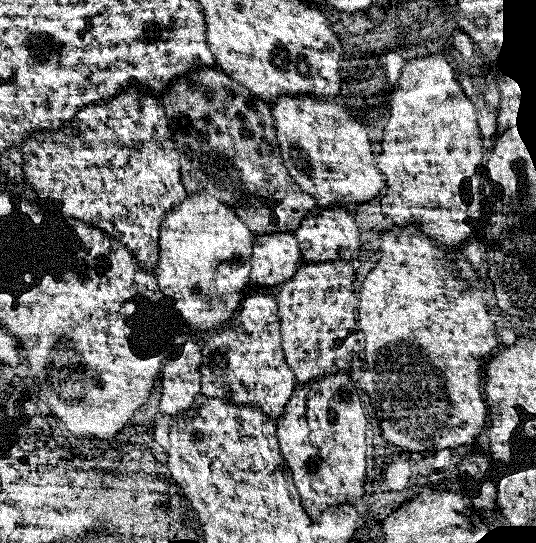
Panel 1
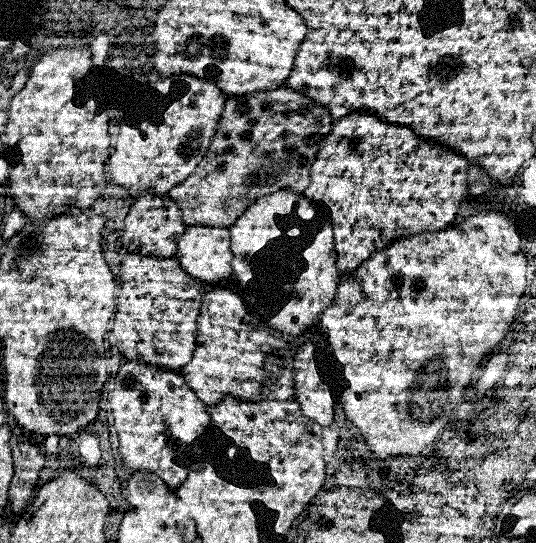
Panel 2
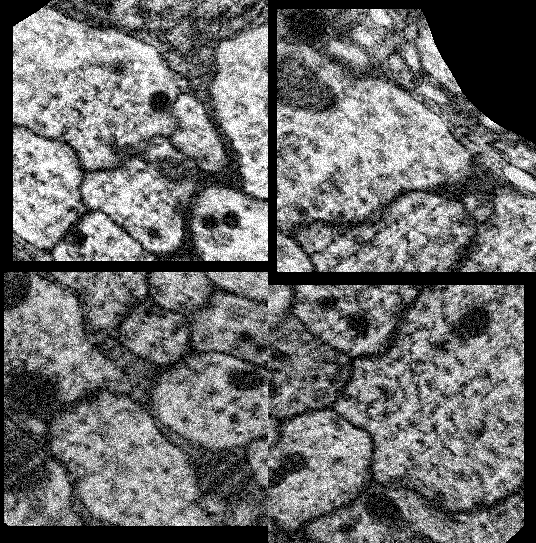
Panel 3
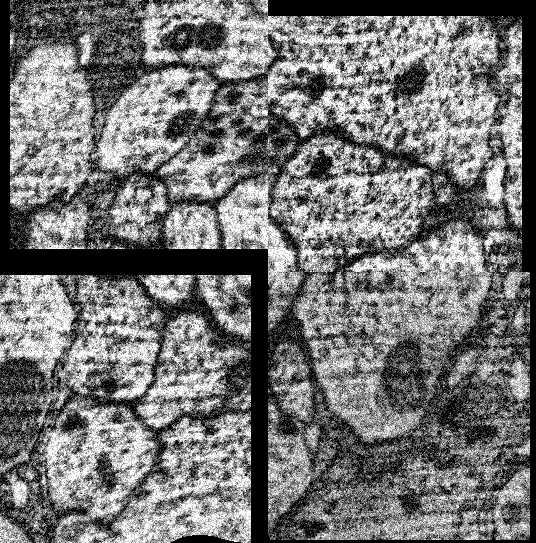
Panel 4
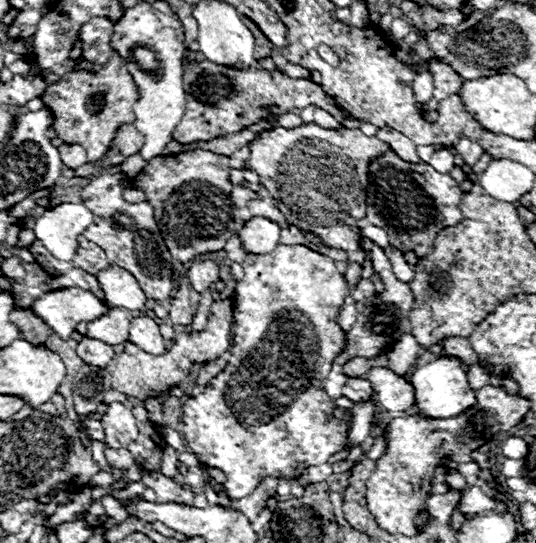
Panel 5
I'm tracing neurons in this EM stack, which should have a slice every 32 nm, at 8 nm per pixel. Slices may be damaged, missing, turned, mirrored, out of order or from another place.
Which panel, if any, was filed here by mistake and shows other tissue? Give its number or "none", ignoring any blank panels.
5

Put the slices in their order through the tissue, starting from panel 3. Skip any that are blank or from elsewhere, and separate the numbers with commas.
3, 4, 2, 1

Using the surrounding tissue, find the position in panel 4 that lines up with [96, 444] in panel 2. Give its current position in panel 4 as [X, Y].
[25, 492]

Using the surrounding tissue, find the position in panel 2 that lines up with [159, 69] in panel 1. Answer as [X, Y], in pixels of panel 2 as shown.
[338, 101]

